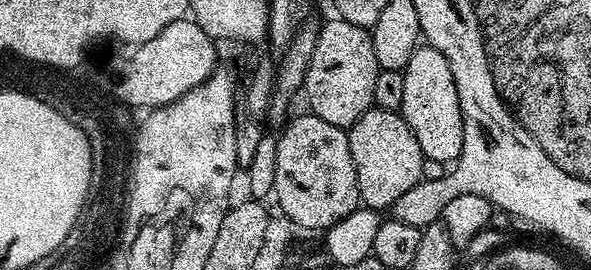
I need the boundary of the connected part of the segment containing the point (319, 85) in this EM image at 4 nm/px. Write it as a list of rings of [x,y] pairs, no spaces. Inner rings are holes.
[[[332,16],[324,27],[319,27],[314,44],[314,56],[310,56],[310,64],[304,77],[302,94],[308,97],[307,109],[329,124],[343,128],[352,126],[367,110],[373,109],[374,80],[380,70],[378,60],[374,56],[371,33],[358,24],[350,24],[345,18]]]

